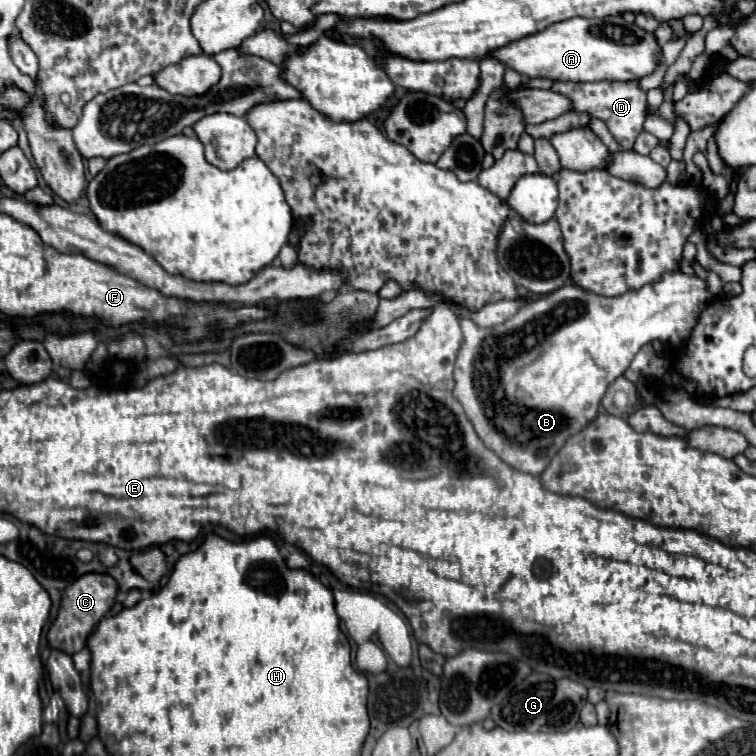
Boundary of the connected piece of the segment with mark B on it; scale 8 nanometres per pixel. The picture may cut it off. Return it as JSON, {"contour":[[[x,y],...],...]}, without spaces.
{"contour":[[[678,268],[676,272],[664,272],[662,280],[656,280],[656,284],[646,284],[640,290],[624,292],[624,296],[616,296],[616,298],[596,296],[592,292],[584,292],[580,286],[562,286],[556,292],[550,292],[546,296],[540,296],[538,300],[528,302],[516,316],[512,316],[510,320],[506,320],[504,324],[498,324],[494,328],[478,328],[474,322],[462,320],[460,324],[462,324],[464,342],[460,346],[460,352],[458,352],[458,358],[456,358],[456,364],[454,364],[454,390],[452,390],[452,394],[464,406],[464,412],[466,412],[468,420],[472,422],[476,434],[486,444],[486,448],[494,450],[512,468],[516,468],[520,472],[526,472],[526,474],[532,474],[532,476],[540,476],[544,472],[544,468],[550,464],[552,456],[566,444],[566,440],[570,436],[578,434],[586,424],[590,424],[598,416],[598,406],[600,406],[600,400],[604,398],[608,386],[618,376],[622,376],[626,372],[626,368],[634,360],[636,352],[642,346],[652,344],[654,340],[662,342],[664,346],[668,344],[668,348],[682,346],[682,340],[686,342],[688,336],[692,334],[692,328],[696,326],[696,320],[700,318],[700,312],[708,306],[708,300],[712,300],[712,292],[708,290],[708,282],[700,276],[696,276],[696,274],[684,274]]]}

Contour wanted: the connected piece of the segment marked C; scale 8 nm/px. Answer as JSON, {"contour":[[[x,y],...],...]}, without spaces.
{"contour":[[[84,574],[80,576],[74,584],[70,584],[64,590],[62,596],[62,604],[60,604],[60,612],[54,620],[54,624],[48,630],[48,642],[52,648],[58,648],[66,654],[76,654],[84,648],[88,636],[92,634],[92,630],[96,628],[96,624],[104,618],[104,614],[112,608],[114,598],[116,598],[118,586],[116,580],[110,574]]]}

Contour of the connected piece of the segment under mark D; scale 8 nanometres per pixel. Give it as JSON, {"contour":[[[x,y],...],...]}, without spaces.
{"contour":[[[638,80],[598,82],[598,84],[554,82],[552,92],[568,96],[568,100],[572,100],[572,112],[586,112],[590,114],[590,118],[600,118],[624,150],[632,150],[636,136],[644,130],[644,120],[648,116],[648,102],[646,102],[646,92],[640,88]]]}

